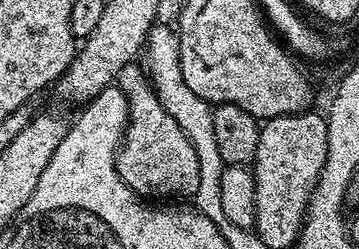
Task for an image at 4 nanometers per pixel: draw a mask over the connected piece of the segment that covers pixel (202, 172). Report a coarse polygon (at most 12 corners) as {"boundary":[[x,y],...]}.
{"boundary":[[163,22],[148,32],[146,75],[166,114],[198,154],[197,212],[220,232],[226,166],[213,105],[182,78],[180,38]]}

